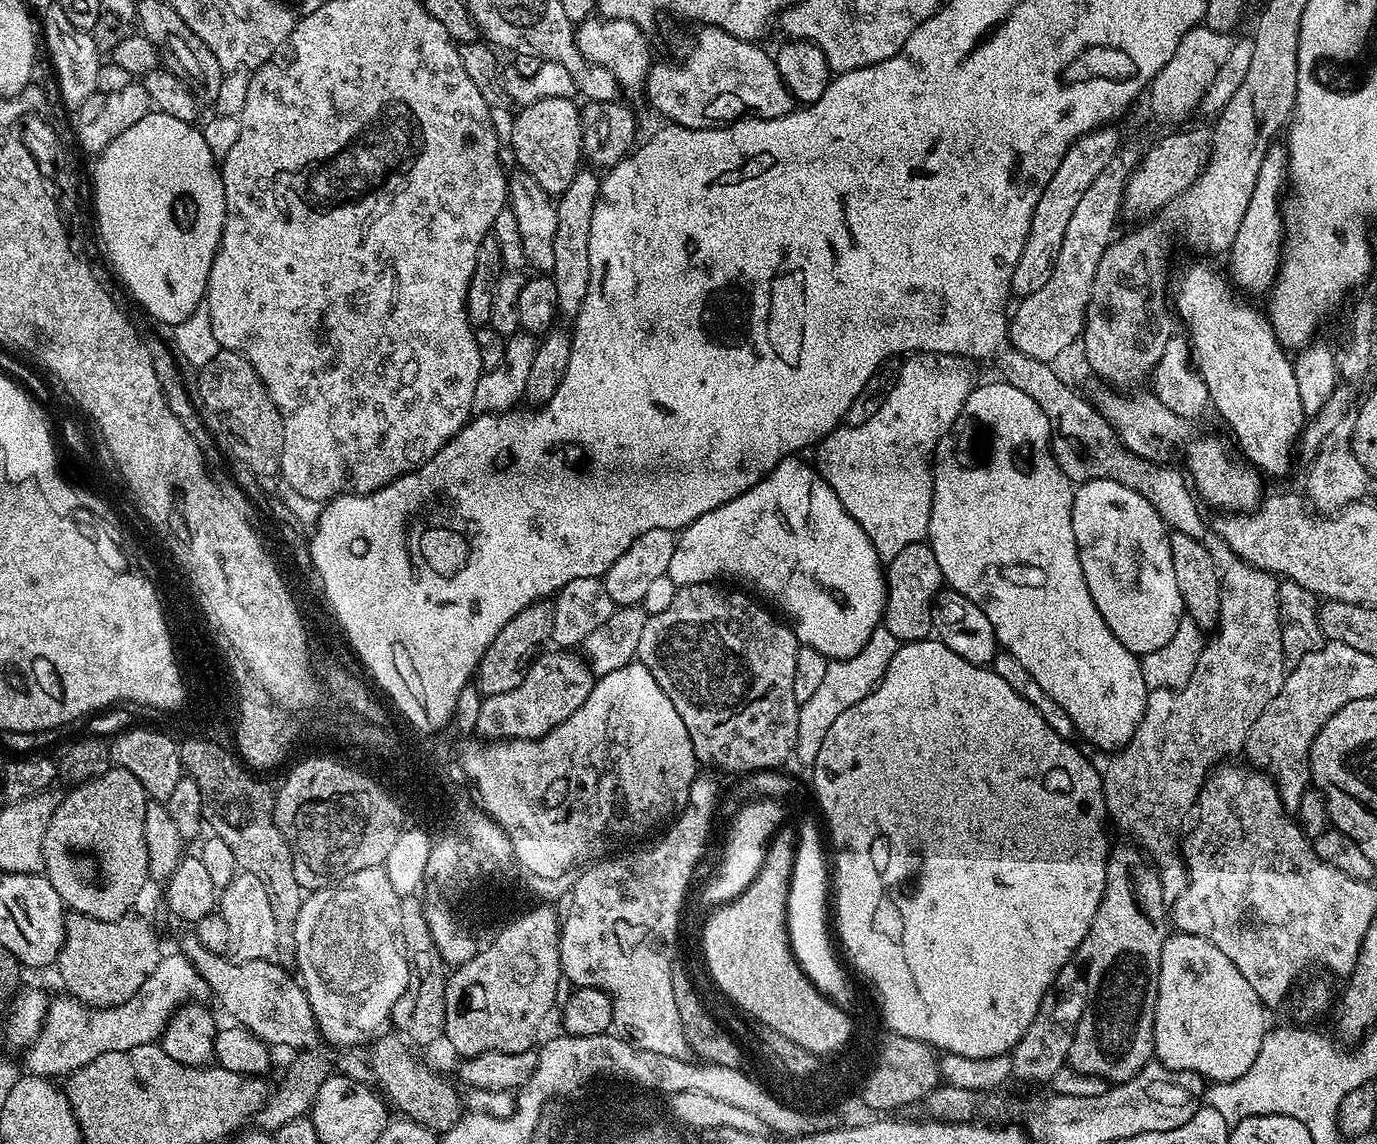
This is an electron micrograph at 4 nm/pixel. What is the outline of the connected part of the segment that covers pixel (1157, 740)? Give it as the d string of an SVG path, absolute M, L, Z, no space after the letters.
M1232 562L1228 569L1223 569L1220 577L1221 584L1221 612L1220 620L1214 629L1214 637L1209 639L1204 645L1202 654L1198 658L1198 666L1194 666L1194 674L1190 678L1190 682L1186 682L1184 688L1153 688L1149 691L1148 701L1146 702L1146 710L1142 714L1142 722L1138 722L1138 730L1134 730L1134 738L1130 738L1130 742L1125 748L1119 749L1111 757L1112 760L1108 764L1108 769L1103 769L1102 779L1104 781L1104 801L1106 802L1106 810L1108 811L1108 820L1116 823L1128 837L1131 838L1146 853L1147 859L1154 865L1154 871L1160 878L1160 885L1164 891L1165 901L1171 902L1177 900L1182 894L1182 890L1186 890L1188 885L1188 870L1184 866L1184 858L1182 855L1182 829L1185 827L1184 819L1189 819L1190 813L1195 809L1200 799L1200 788L1205 780L1208 779L1210 773L1221 762L1227 761L1235 752L1239 753L1244 747L1246 738L1250 734L1250 726L1254 726L1254 722L1258 722L1258 718L1266 710L1266 706L1270 706L1270 702L1274 702L1274 698L1278 694L1278 690L1282 690L1284 685L1284 677L1286 675L1286 665L1284 663L1284 646L1282 642L1282 630L1280 628L1279 618L1279 588L1281 581L1273 576L1270 572L1263 572L1261 568L1256 568L1253 564L1243 562Z

